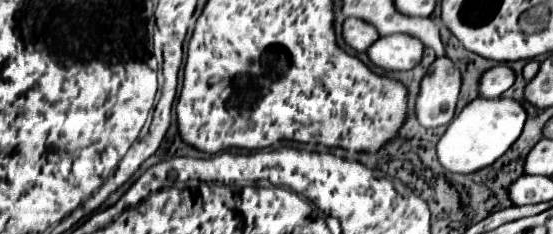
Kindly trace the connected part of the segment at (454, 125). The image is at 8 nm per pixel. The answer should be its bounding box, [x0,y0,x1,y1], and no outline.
[435,98,525,174]

